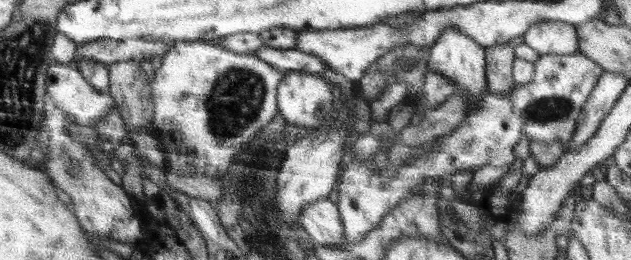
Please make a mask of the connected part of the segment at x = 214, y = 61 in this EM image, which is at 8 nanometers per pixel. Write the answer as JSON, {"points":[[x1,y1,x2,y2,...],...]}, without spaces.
{"points":[[177,41,163,58,164,63,156,70,150,83,153,96,152,132,162,143,166,166,175,175,205,175,217,178,230,171,237,160,237,153,249,143,257,131,261,131,278,116,277,87,286,73,269,63,255,58,253,53,235,53,210,41]]}

